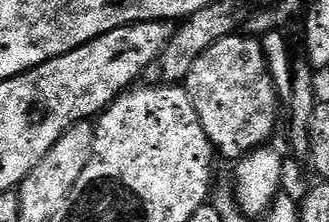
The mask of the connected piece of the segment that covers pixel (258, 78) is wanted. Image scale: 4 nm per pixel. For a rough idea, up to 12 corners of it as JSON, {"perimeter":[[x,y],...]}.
{"perimeter":[[258,38],[193,61],[185,86],[211,144],[238,161],[276,134],[281,98]]}

